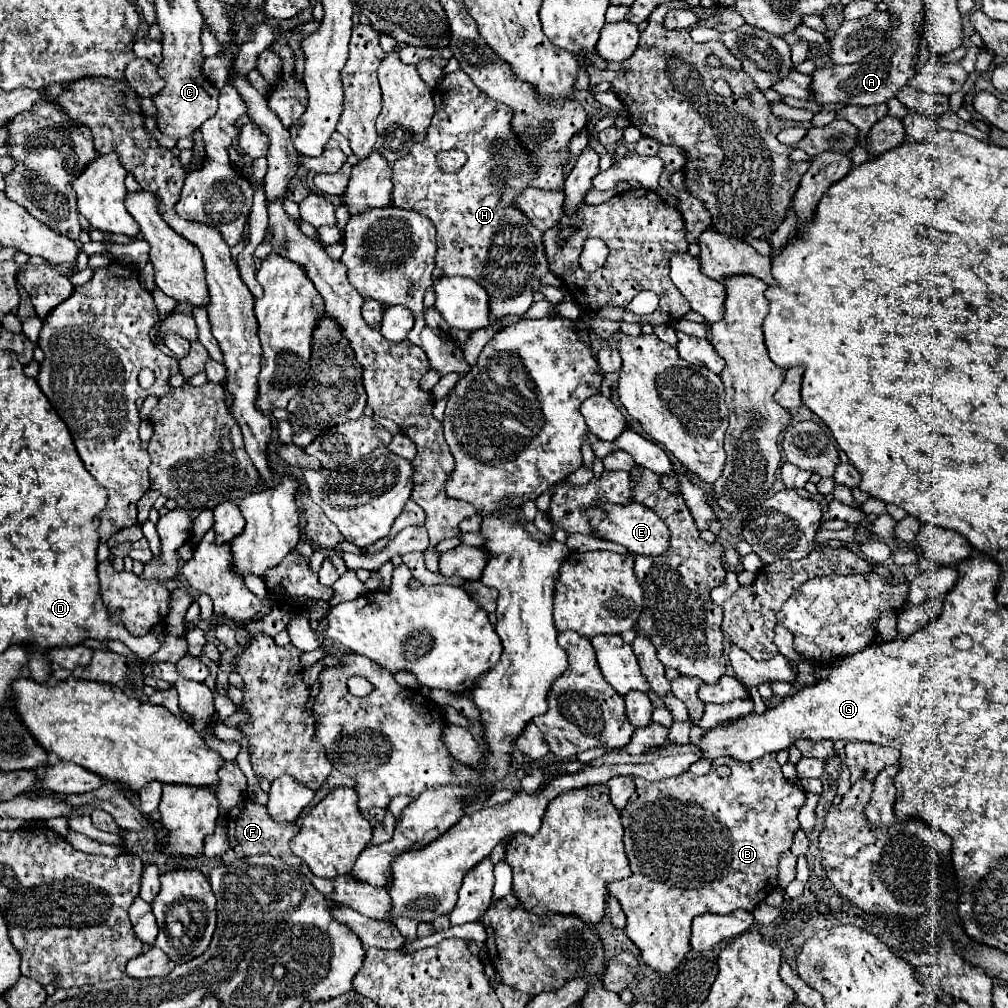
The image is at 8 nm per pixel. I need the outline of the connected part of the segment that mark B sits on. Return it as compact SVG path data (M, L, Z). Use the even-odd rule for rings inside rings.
M764 755L764 757L748 761L748 763L736 761L732 757L720 757L720 759L714 759L712 769L706 775L700 775L700 777L696 777L688 771L688 773L682 773L678 777L666 777L666 779L660 779L660 781L646 781L642 777L632 775L632 781L636 783L636 793L632 795L628 805L620 811L622 813L622 825L624 825L624 847L626 847L626 855L628 855L628 861L630 861L632 875L628 879L608 883L608 893L620 901L622 911L626 913L626 935L636 943L636 947L640 949L644 961L660 973L670 973L672 969L676 969L682 963L682 959L690 951L690 923L696 915L702 915L702 913L726 915L726 913L732 913L736 909L752 911L758 903L762 903L778 887L778 861L780 861L782 853L790 851L794 835L800 829L798 811L804 805L806 795L804 795L802 789L798 789L792 781L788 781L782 775L782 769L776 761L776 755ZM720 765L730 767L728 777L718 775L716 769Z

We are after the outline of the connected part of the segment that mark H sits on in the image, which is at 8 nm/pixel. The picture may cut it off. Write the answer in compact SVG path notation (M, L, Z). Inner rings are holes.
M464 71L444 75L432 91L436 101L436 113L426 139L414 145L406 157L394 161L392 169L392 203L406 207L428 217L438 231L436 267L446 275L464 275L474 279L486 289L490 297L490 319L502 319L506 315L524 315L534 303L534 293L542 287L542 277L550 273L546 259L542 231L516 207L516 197L536 179L536 167L532 153L520 143L512 131L512 109L504 103L488 99ZM448 149L462 149L468 159L458 173L444 173L436 165L436 153Z

